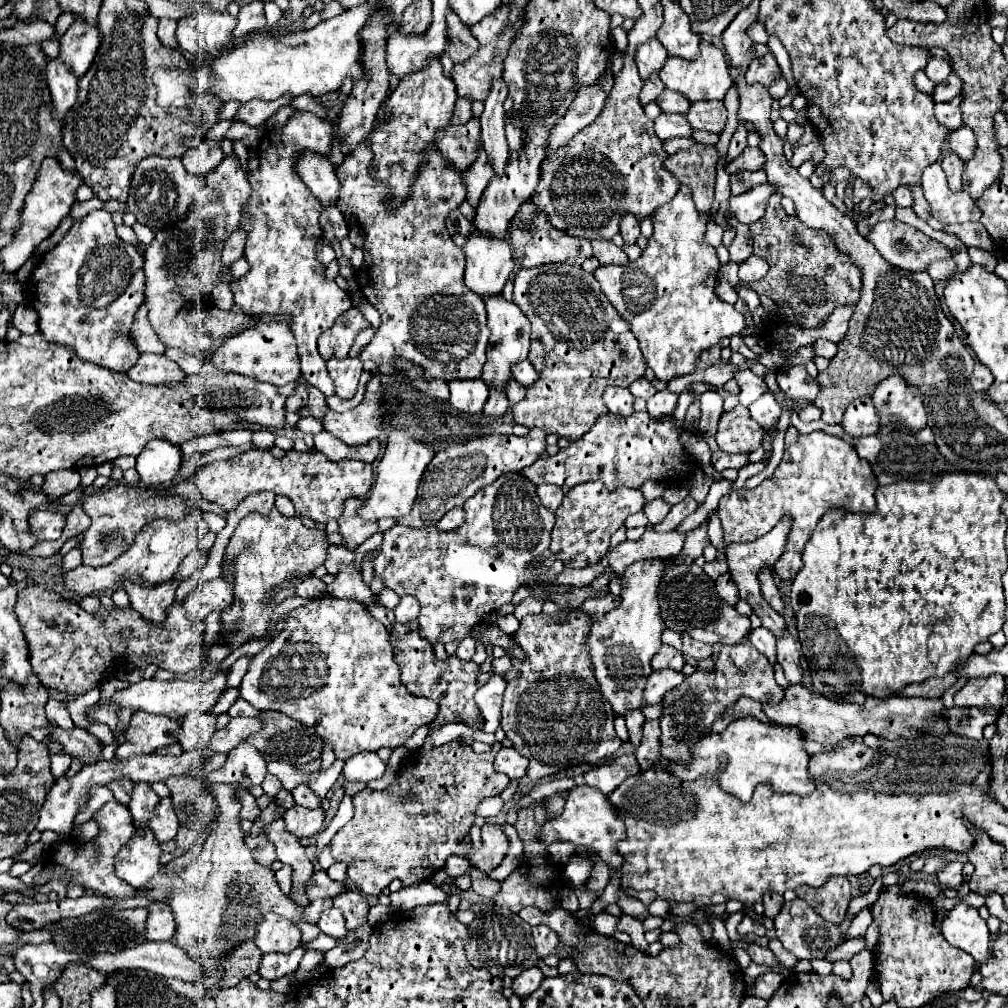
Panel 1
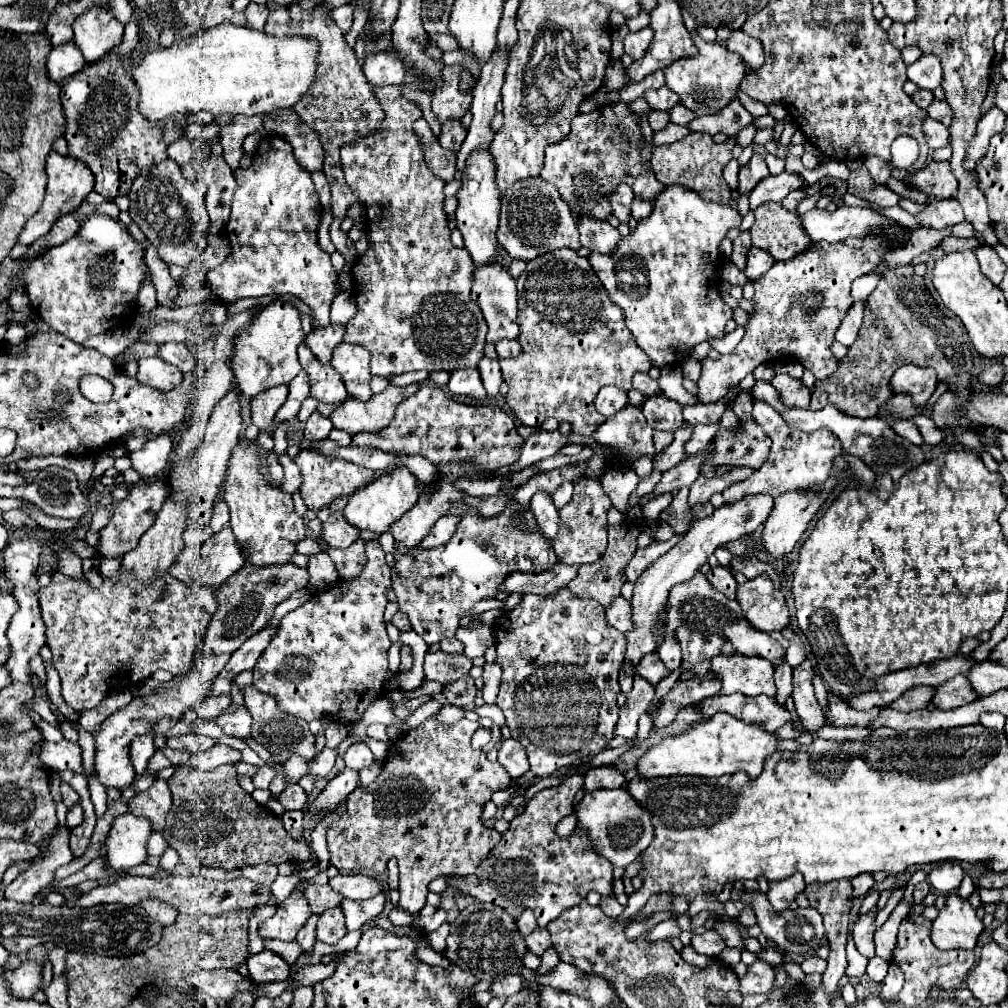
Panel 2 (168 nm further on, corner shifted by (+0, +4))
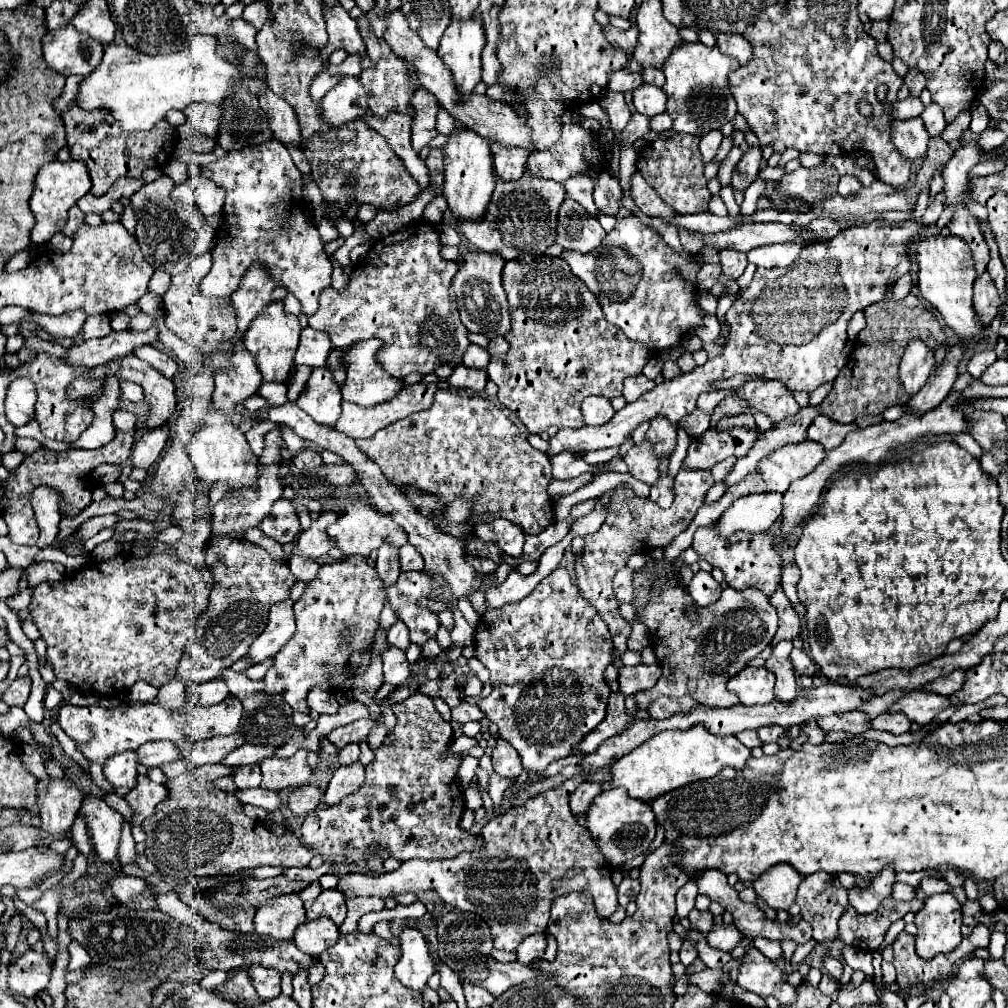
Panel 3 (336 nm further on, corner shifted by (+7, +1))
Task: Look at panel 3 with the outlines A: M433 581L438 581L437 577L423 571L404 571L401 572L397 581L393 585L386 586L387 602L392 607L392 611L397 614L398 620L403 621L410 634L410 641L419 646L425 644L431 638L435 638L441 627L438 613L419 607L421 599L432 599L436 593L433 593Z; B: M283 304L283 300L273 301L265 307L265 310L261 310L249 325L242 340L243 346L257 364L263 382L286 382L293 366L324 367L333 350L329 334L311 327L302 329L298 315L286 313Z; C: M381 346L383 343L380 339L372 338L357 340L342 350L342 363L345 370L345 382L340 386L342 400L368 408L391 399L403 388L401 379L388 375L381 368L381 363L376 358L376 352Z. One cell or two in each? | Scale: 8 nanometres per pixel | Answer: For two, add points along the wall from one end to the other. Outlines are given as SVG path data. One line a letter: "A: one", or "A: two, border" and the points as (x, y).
A: one
B: two, border (302, 329), (299, 333), (299, 341), (293, 356), (294, 365)
C: one

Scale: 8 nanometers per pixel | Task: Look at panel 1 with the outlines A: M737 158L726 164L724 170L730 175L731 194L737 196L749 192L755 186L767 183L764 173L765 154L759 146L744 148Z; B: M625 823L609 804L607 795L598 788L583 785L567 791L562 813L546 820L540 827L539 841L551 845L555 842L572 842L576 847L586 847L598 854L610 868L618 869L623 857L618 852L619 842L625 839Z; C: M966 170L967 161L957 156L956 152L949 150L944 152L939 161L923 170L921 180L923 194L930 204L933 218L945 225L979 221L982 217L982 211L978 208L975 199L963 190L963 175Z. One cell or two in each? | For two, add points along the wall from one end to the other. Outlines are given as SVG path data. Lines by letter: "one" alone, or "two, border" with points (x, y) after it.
A: two, border (762, 171), (760, 169), (739, 169), (730, 175)
B: one
C: two, border (940, 160), (939, 164), (945, 174), (948, 185), (955, 191), (962, 190)

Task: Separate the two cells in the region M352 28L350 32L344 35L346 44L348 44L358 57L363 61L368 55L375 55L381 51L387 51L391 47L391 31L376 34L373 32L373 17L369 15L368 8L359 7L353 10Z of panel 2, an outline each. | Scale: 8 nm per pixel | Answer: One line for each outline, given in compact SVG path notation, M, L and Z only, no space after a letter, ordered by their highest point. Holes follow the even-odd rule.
M365 7L356 8L353 10L352 17L352 28L350 28L350 32L348 32L348 34L344 35L344 38L346 40L346 44L353 49L354 44L356 44L356 38L364 32L364 27L370 17L369 10Z
M369 17L364 32L356 38L354 44L354 53L359 61L363 61L368 55L375 55L381 51L387 51L391 47L392 35L391 31L376 34L372 29L373 17Z

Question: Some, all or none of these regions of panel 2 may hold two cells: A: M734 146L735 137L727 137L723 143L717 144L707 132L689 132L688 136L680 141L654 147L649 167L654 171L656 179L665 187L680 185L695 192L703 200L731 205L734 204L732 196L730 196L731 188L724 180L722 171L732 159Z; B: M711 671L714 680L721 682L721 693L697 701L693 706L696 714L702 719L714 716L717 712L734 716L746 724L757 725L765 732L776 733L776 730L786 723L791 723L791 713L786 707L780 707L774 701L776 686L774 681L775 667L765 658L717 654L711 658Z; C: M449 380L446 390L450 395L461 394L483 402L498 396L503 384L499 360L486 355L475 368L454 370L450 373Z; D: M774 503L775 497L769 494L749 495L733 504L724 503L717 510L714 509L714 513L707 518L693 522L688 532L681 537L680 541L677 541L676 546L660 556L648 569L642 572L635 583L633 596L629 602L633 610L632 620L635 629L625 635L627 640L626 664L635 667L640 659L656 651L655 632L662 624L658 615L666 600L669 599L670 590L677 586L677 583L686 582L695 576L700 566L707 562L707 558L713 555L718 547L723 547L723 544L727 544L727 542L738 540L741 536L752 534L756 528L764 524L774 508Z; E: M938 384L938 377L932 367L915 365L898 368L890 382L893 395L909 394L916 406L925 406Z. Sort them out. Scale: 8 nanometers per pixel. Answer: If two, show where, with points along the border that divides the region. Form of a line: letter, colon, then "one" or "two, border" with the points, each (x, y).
A: one
B: two, border (721, 693), (737, 692), (749, 696), (764, 694), (773, 697)
C: two, border (477, 367), (476, 369), (479, 372), (488, 399)
D: one
E: one

